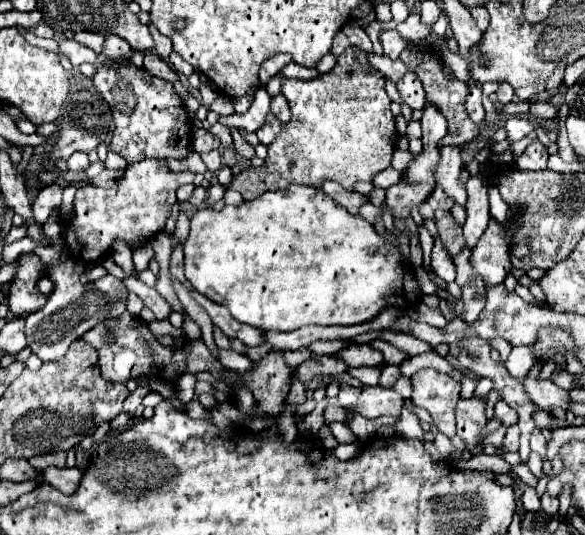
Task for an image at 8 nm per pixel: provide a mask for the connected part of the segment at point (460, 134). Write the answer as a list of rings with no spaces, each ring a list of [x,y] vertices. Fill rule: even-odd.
[[[426,48],[424,60],[422,60],[422,64],[418,64],[416,74],[424,84],[426,100],[432,106],[436,106],[440,110],[440,114],[446,118],[446,122],[448,122],[448,134],[439,141],[438,145],[440,147],[444,145],[460,146],[460,144],[466,144],[466,142],[472,142],[474,138],[478,138],[480,136],[480,126],[474,124],[472,120],[468,120],[468,114],[466,114],[465,100],[468,94],[468,86],[464,82],[444,74],[444,66],[442,66],[440,56],[436,52],[432,52],[430,48]]]

